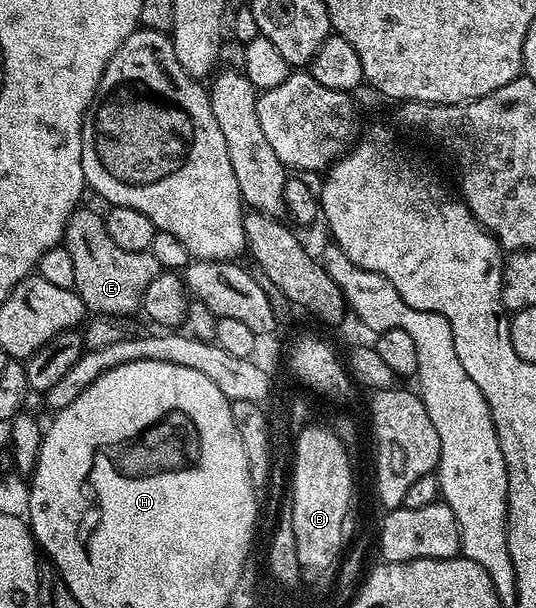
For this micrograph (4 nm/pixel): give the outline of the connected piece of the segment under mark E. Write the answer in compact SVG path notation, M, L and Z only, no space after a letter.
M78 206L65 223L63 247L71 254L75 269L75 291L90 313L99 316L126 318L140 309L141 299L151 282L162 271L155 254L123 250L107 234L105 217L99 211L92 212L86 206Z

